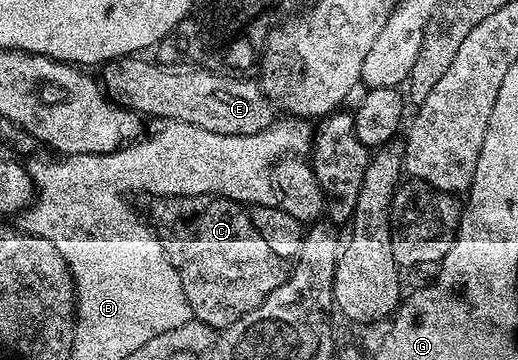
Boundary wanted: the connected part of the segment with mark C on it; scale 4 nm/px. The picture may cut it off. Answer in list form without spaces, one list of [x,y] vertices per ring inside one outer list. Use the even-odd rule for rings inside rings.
[[[211,193],[174,194],[157,196],[152,201],[153,207],[150,208],[148,217],[157,232],[157,237],[161,239],[166,258],[175,268],[175,272],[179,272],[183,292],[189,301],[190,315],[214,332],[228,331],[242,320],[248,319],[271,296],[271,292],[275,292],[275,288],[279,288],[285,282],[286,259],[271,252],[271,247],[264,242],[263,236],[255,228],[252,217],[246,211],[244,214],[241,211],[244,209],[230,198]]]

